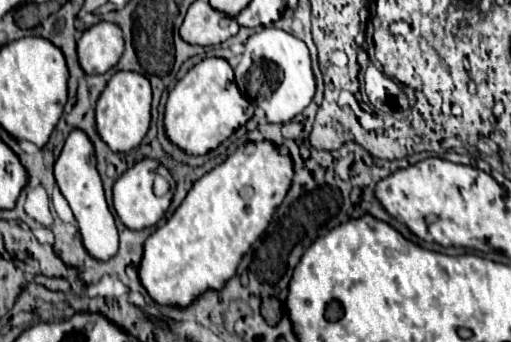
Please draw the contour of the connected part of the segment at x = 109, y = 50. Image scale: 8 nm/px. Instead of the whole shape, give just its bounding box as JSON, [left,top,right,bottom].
[78,21,124,75]

